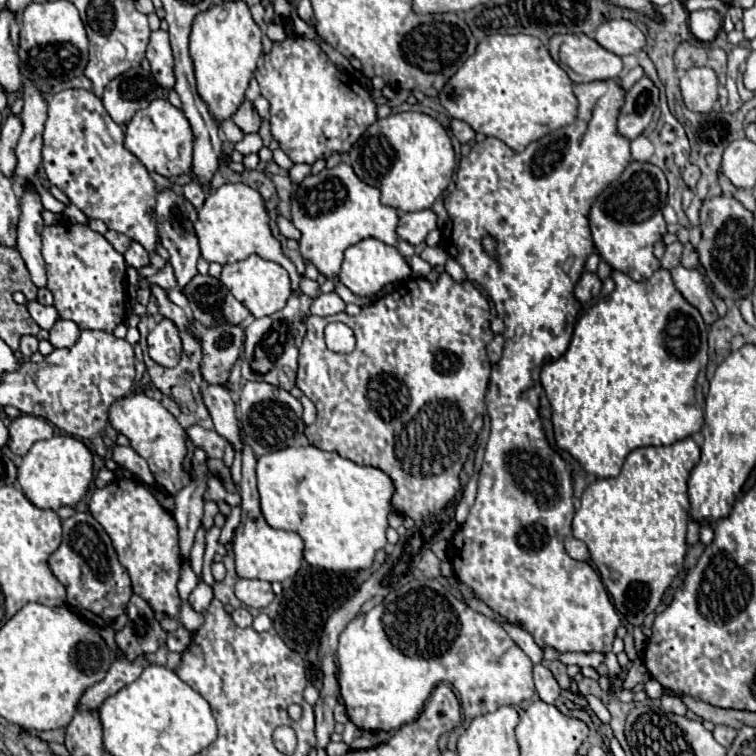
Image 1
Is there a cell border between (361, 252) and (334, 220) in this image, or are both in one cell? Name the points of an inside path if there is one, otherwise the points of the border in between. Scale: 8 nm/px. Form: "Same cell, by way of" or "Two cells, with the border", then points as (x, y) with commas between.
Two cells, with the border (347, 289), (339, 278), (340, 267), (342, 266), (346, 249), (370, 237), (379, 239), (386, 243), (386, 245), (397, 246)

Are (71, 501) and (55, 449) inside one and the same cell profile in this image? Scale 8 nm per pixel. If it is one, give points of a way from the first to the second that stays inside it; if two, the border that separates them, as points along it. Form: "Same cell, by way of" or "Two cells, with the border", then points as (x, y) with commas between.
Same cell, by way of (73, 499), (63, 456)

